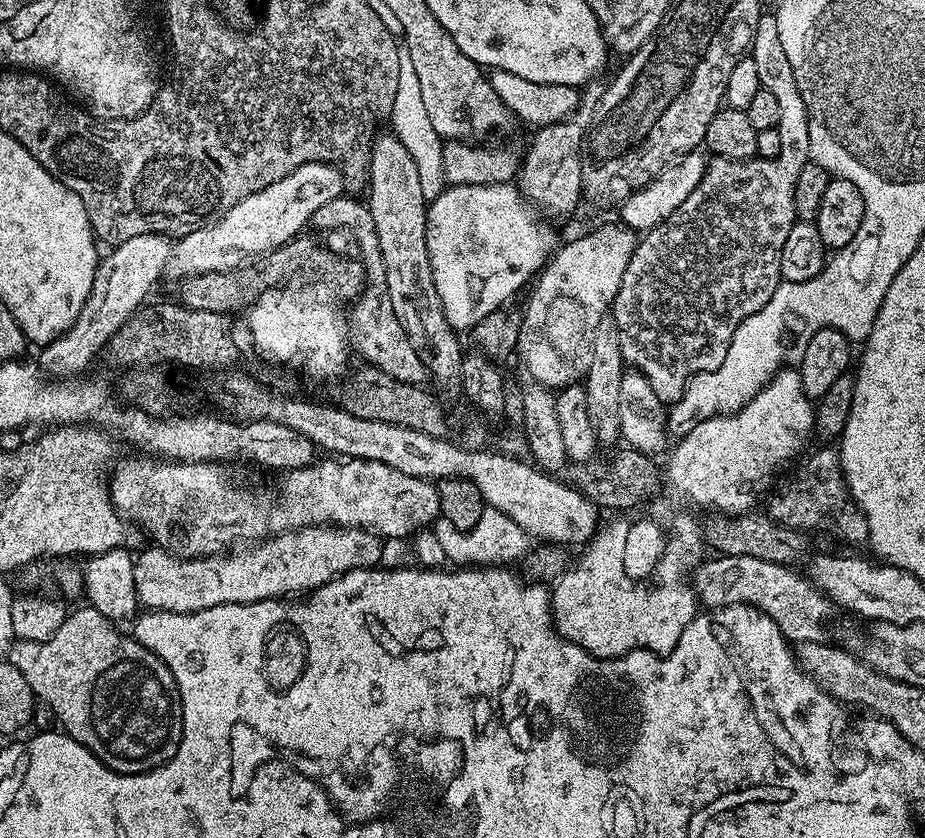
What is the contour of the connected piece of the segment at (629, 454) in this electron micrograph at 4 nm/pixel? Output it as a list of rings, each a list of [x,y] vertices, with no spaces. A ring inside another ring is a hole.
[[[629,448],[616,453],[607,468],[599,460],[577,461],[567,469],[566,474],[570,476],[569,483],[588,500],[594,501],[597,507],[605,511],[628,512],[637,509],[640,502],[652,498],[659,491],[660,470],[657,470],[651,460],[653,459],[647,453]]]

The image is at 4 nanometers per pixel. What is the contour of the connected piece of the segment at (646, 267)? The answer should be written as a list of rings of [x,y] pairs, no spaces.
[[[761,15],[752,39],[750,59],[758,66],[761,88],[782,91],[782,114],[780,115],[780,137],[782,146],[773,160],[753,158],[750,160],[713,159],[704,172],[702,182],[658,226],[647,229],[637,239],[630,262],[622,274],[618,294],[612,299],[610,315],[618,330],[621,358],[629,369],[641,372],[654,386],[654,394],[665,405],[675,404],[684,394],[688,381],[699,372],[713,372],[722,366],[726,350],[734,338],[734,330],[742,326],[750,314],[762,310],[774,294],[782,279],[779,258],[782,246],[789,237],[792,225],[797,222],[794,210],[794,182],[802,174],[802,166],[810,162],[810,130],[808,111],[794,82],[794,70],[786,58],[782,38],[778,34],[775,15]]]

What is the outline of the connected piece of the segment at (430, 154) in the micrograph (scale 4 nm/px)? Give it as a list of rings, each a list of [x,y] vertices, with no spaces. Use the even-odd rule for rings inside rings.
[[[402,46],[398,52],[398,85],[394,94],[394,104],[388,119],[391,131],[410,152],[414,162],[420,169],[422,192],[428,200],[437,198],[446,186],[443,172],[444,141],[437,130],[431,125],[426,106],[423,103],[422,86],[419,85],[418,74],[414,62],[411,61],[410,52]]]

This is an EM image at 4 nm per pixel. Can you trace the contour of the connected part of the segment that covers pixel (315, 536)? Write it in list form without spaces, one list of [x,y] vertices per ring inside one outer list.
[[[323,526],[300,528],[269,536],[245,547],[245,552],[236,552],[233,556],[219,554],[197,559],[180,559],[162,548],[149,546],[150,548],[145,547],[139,553],[141,556],[135,557],[132,565],[136,598],[145,609],[158,612],[197,612],[206,610],[210,606],[253,604],[259,600],[288,598],[293,594],[304,594],[311,589],[320,588],[336,576],[355,568],[377,567],[381,563],[380,543],[382,540],[379,535],[363,528]]]

